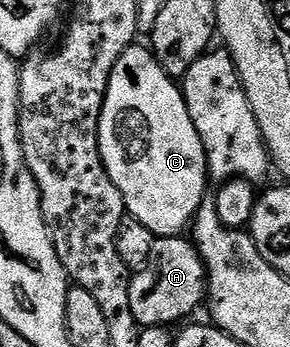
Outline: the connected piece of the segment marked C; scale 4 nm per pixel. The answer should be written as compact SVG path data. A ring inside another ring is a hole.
M133 42L129 46L122 54L122 58L118 58L118 62L110 74L110 86L106 90L106 98L100 115L100 157L114 182L114 186L118 186L118 190L124 196L124 207L127 215L133 220L142 222L142 226L146 226L146 230L150 230L156 237L181 235L195 220L196 211L200 209L202 202L206 198L207 192L204 191L207 190L208 184L210 185L206 150L202 146L202 138L198 138L198 130L194 130L194 118L190 118L190 110L184 101L181 85L168 76L166 70L162 70L162 66L152 52L151 47L144 45L143 48L140 42Z

